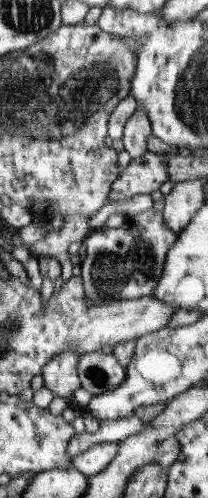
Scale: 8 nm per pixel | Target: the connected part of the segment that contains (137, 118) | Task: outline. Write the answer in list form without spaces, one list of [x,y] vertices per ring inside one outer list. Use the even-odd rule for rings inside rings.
[[[138,110],[126,121],[122,135],[124,150],[131,158],[147,154],[147,141],[151,133],[151,120],[144,110]]]

